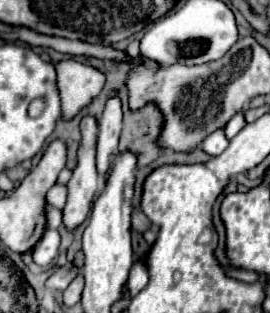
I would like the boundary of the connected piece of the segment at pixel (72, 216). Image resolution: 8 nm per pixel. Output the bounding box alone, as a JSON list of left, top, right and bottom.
[64,118,100,232]

